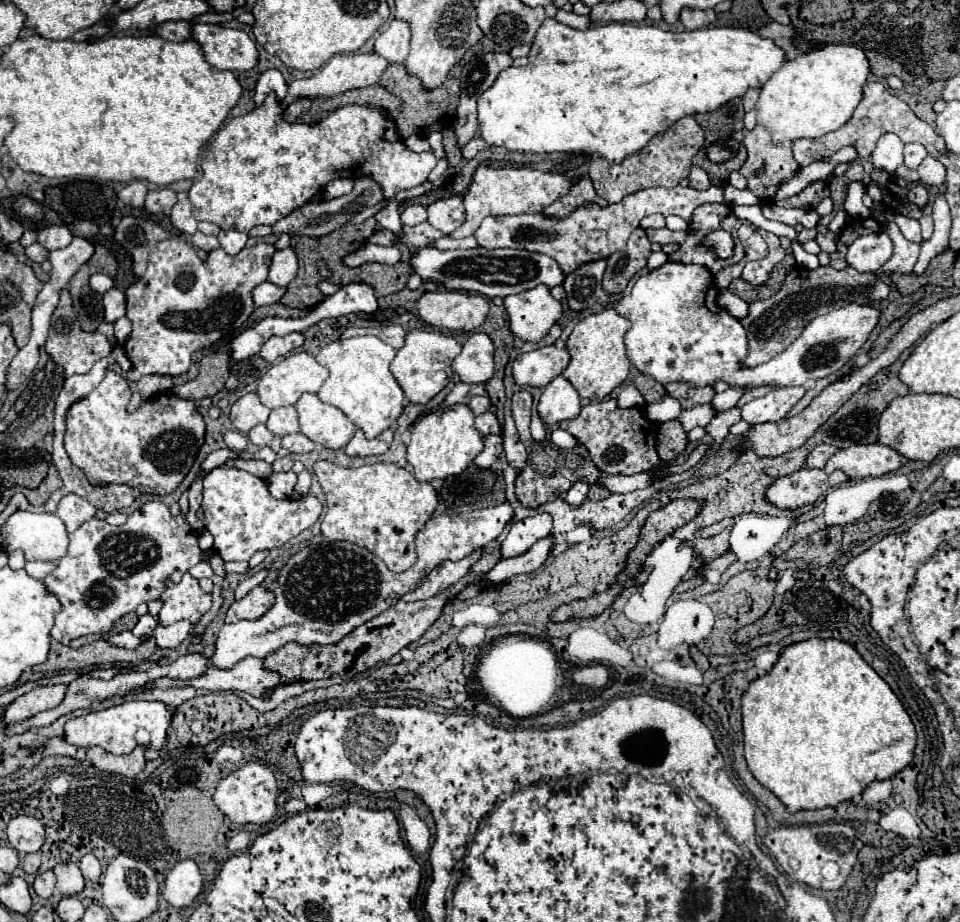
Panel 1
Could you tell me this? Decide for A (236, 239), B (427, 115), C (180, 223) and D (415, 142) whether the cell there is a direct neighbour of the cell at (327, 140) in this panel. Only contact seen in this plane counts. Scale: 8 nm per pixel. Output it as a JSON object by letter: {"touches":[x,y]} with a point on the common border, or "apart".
{"A":{"touches":[234,229]},"B":{"touches":[397,131]},"C":{"touches":[191,211]},"D":{"touches":[414,150]}}

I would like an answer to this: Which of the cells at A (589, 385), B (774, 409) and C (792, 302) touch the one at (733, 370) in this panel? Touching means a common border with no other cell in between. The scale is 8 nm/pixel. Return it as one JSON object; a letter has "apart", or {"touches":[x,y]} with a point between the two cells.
{"A":{"touches":[625,333]},"B":{"touches":[788,386]},"C":{"touches":[796,338]}}

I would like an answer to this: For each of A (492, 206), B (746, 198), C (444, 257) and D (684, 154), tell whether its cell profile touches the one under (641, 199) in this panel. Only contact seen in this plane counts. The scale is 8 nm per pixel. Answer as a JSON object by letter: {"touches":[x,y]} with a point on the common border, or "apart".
{"A":{"touches":[503,215]},"B":{"touches":[723,194]},"C":{"touches":[527,250]},"D":{"touches":[644,188]}}

